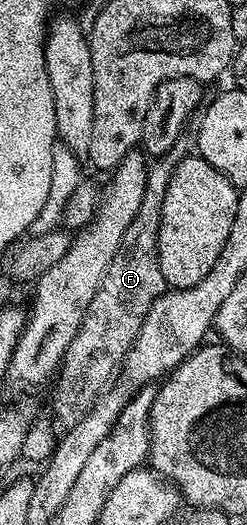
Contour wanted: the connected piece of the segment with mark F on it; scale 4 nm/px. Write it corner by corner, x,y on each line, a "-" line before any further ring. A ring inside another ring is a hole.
206,105
197,106
188,118
175,144
163,155
154,159
149,166
147,187
144,188
139,211
131,222
107,271
103,274
95,297
87,306
83,321
71,340
61,369
54,384
51,406
52,417
62,428
74,427
94,406
95,400
116,382
125,362
127,352
137,339
143,320
150,311
151,304
168,289
162,269
159,268
158,230
162,218
163,200
166,199
167,186
175,168
185,158
192,157
198,148
199,128
202,126

